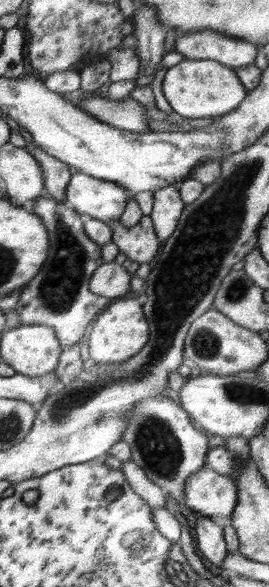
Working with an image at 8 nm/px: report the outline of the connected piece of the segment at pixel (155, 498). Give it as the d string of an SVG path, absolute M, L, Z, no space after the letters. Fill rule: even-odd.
M122 461L121 471L124 473L126 483L138 494L142 500L145 500L151 508L165 508L167 496L163 493L160 486L152 482L144 470L134 461Z

